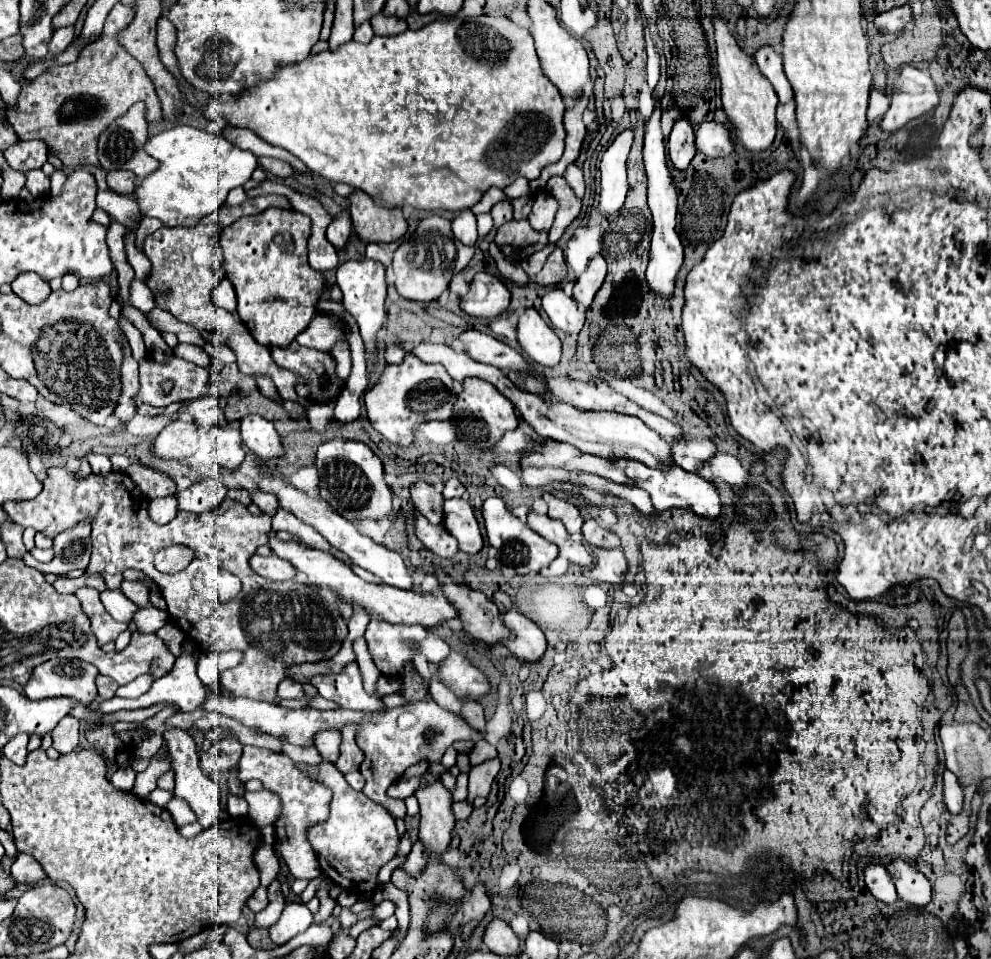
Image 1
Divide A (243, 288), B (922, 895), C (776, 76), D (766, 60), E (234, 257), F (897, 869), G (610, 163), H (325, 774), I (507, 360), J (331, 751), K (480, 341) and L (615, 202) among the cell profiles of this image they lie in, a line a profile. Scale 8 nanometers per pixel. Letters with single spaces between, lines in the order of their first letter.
A E
B F
C D
G L
H
I K
J

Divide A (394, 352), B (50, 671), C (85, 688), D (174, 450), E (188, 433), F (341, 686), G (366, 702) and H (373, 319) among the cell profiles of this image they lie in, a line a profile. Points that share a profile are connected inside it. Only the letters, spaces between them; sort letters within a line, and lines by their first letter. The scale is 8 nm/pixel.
A
B C
D E
F G
H

